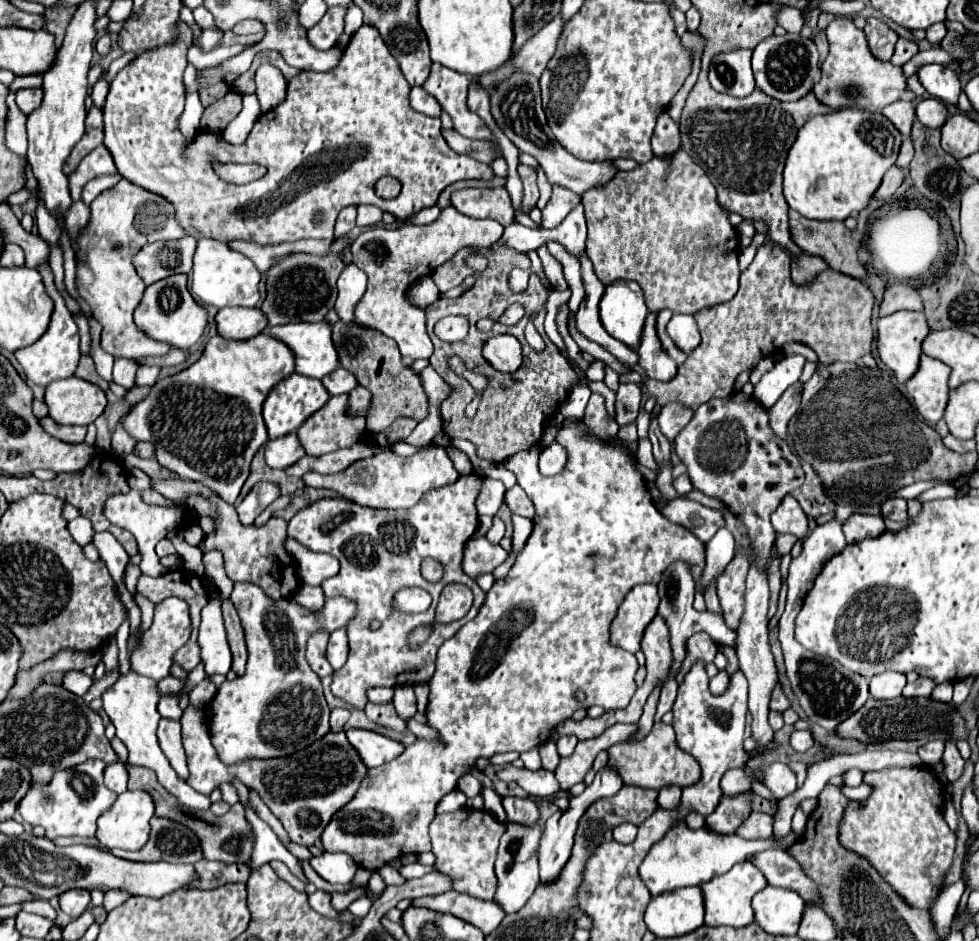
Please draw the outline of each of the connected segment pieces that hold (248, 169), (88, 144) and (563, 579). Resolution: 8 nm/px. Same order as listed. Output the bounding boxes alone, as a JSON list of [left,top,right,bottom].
[[215,164,265,185],[67,107,103,173],[321,417,705,871]]

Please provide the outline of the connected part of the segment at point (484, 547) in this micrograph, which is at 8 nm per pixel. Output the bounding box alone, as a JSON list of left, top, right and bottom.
[461,537,511,579]

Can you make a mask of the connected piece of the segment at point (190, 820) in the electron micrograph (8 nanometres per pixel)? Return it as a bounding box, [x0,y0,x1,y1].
[129,767,255,863]

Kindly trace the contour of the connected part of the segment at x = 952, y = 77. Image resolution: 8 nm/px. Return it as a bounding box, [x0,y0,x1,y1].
[917,65,961,105]

